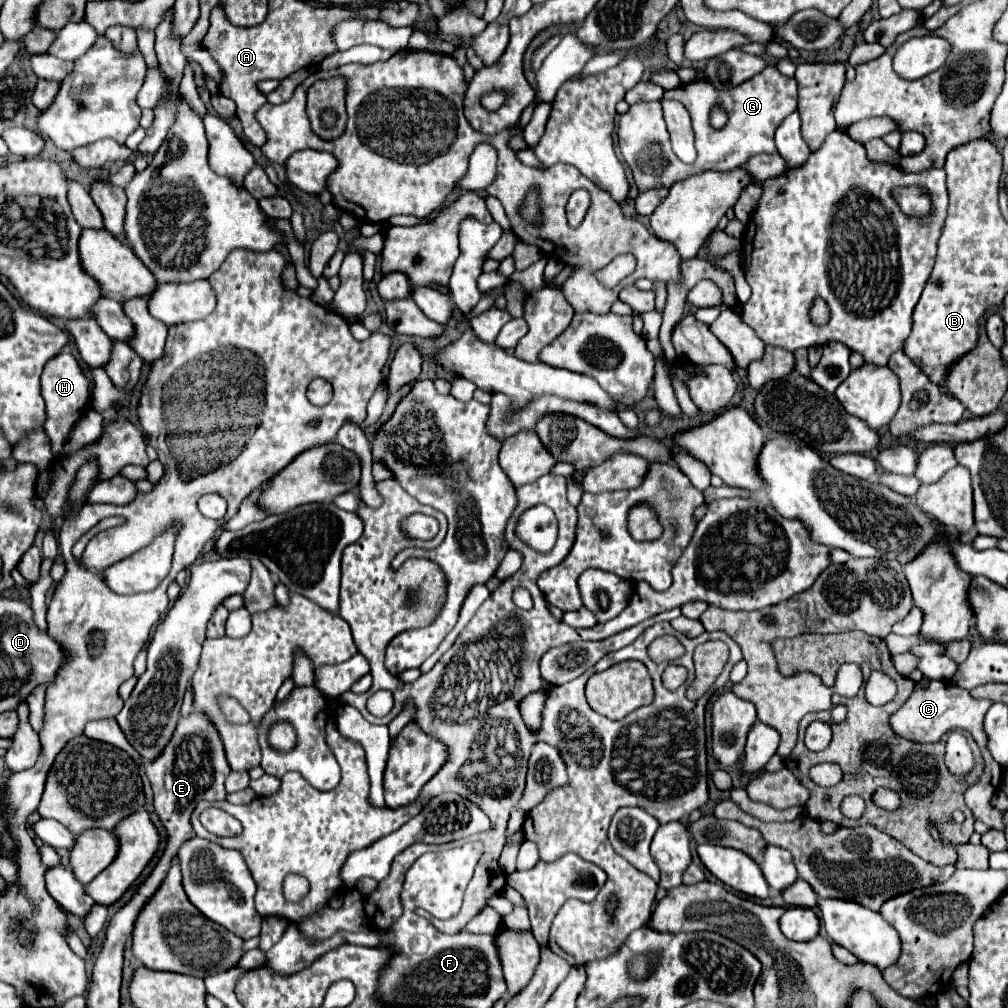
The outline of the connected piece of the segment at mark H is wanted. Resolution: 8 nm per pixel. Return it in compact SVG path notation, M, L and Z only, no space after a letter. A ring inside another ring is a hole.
M62 352L56 358L52 358L42 372L42 398L46 400L46 436L50 438L52 456L64 456L64 442L68 438L68 432L82 416L84 408L88 408L90 402L90 380L78 366L76 358L70 352Z

